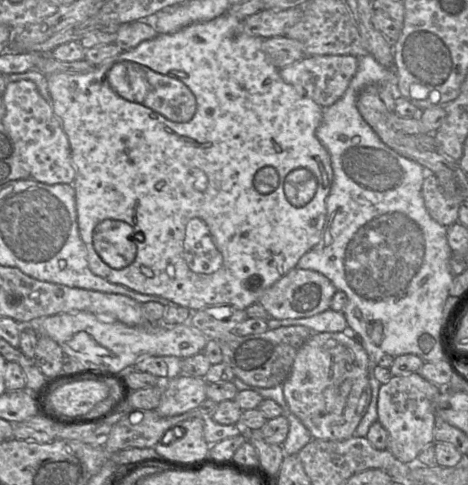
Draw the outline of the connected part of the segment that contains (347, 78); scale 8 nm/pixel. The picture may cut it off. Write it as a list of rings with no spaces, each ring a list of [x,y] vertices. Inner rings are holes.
[[[313,55],[279,69],[283,81],[294,86],[301,94],[322,108],[335,103],[347,90],[358,67],[358,57],[353,55]]]

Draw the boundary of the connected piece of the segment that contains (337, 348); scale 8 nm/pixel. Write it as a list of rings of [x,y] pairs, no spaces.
[[[349,331],[312,333],[299,348],[283,385],[291,412],[309,430],[313,439],[342,441],[352,437],[365,415],[372,396],[368,375],[369,357],[360,341]]]

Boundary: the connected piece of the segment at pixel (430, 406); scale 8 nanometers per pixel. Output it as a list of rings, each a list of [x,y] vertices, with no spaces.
[[[418,372],[392,376],[381,384],[378,394],[378,421],[388,432],[387,450],[406,464],[415,464],[419,452],[435,442],[435,400],[442,388],[423,378]]]

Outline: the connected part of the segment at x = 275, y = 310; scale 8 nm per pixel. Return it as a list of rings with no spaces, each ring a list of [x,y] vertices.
[[[294,268],[270,286],[259,298],[271,318],[311,317],[330,309],[331,300],[337,289],[324,275],[308,269]]]

